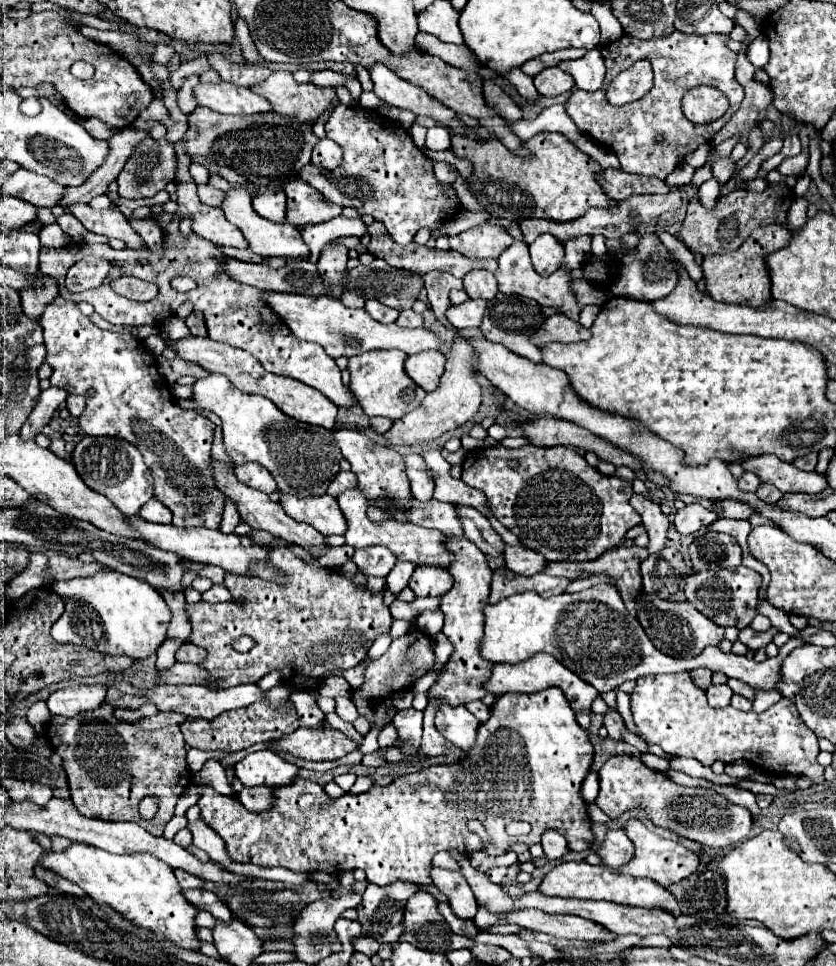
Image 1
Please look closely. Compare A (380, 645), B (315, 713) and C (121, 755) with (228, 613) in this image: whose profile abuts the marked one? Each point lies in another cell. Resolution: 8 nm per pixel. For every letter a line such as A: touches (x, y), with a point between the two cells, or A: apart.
A: touches (374, 641)
B: touches (298, 690)
C: apart

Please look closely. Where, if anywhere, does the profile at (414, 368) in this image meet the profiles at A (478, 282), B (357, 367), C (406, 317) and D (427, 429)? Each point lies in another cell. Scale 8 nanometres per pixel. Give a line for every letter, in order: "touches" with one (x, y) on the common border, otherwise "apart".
A: apart
B: touches (412, 378)
C: apart
D: touches (440, 377)

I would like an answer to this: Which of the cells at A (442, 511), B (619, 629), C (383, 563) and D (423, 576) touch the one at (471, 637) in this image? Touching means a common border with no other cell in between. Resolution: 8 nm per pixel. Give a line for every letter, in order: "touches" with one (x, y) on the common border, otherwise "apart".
A: touches (455, 536)
B: touches (482, 637)
C: apart
D: touches (452, 583)

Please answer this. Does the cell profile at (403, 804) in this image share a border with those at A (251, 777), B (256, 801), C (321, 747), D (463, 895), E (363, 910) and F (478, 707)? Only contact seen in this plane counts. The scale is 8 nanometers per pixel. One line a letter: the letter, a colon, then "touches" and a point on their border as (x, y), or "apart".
A: touches (286, 784)
B: touches (251, 810)
C: apart
D: touches (431, 876)
E: touches (396, 880)
F: touches (488, 717)

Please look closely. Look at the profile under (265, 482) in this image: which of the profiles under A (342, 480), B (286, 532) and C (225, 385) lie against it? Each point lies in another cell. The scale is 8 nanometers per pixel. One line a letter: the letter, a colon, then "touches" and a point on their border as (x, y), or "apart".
A: apart
B: touches (248, 485)
C: touches (264, 468)

